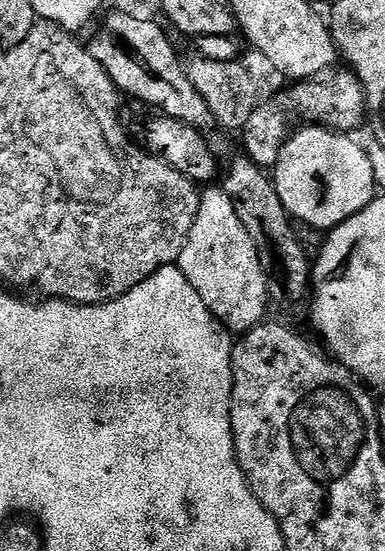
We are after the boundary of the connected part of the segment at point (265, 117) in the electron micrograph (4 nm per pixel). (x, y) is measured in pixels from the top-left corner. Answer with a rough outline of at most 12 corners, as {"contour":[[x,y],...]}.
{"contour":[[354,71],[296,82],[241,129],[246,158],[274,168],[300,124],[355,133],[368,118]]}

